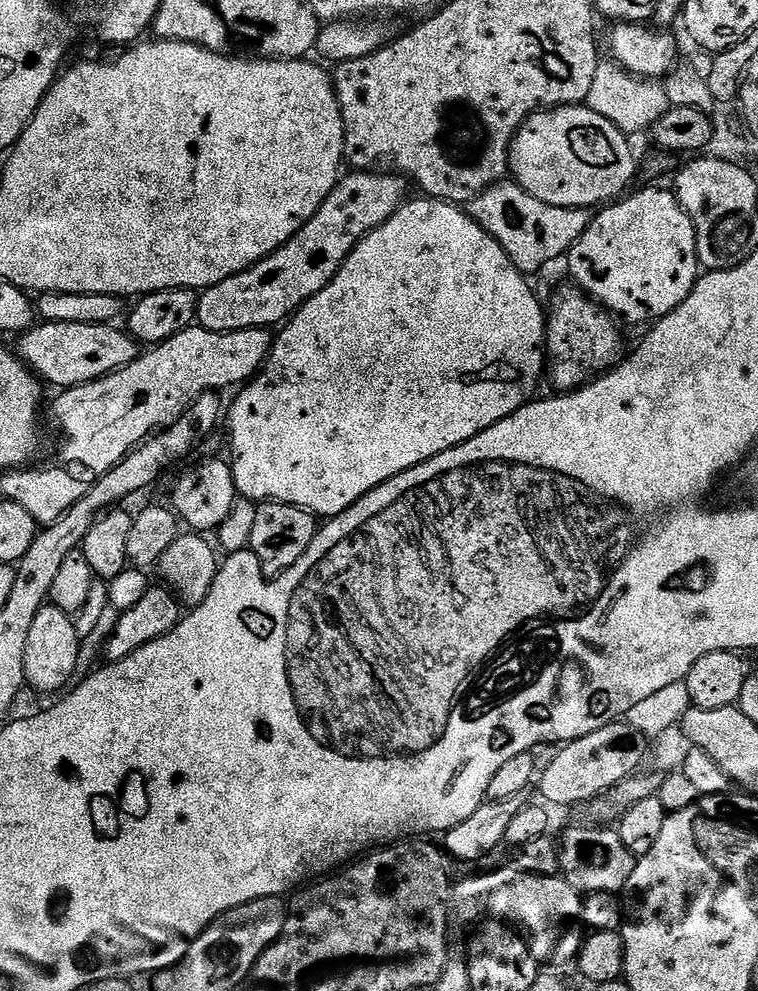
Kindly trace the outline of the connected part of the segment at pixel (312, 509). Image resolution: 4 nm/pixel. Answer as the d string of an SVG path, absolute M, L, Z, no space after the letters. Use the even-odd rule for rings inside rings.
M409 199L401 204L399 210L385 224L378 226L360 239L358 246L354 246L354 250L346 258L346 262L342 262L338 274L334 274L334 278L330 283L322 290L318 290L318 294L314 294L314 298L310 298L302 307L297 308L287 323L275 333L268 361L264 363L264 367L256 373L253 379L249 380L247 384L243 385L235 393L235 395L237 394L236 401L233 402L232 409L229 412L227 409L226 412L226 424L228 420L228 428L232 431L232 456L230 455L230 463L232 473L234 474L234 482L236 483L236 491L243 499L253 502L293 504L299 508L305 508L307 512L312 513L317 518L337 516L346 511L350 506L354 506L354 502L358 502L358 498L362 498L370 490L382 486L382 482L386 482L390 478L394 478L398 474L402 474L406 470L410 470L414 466L418 466L422 462L426 462L430 458L450 450L454 446L464 444L470 438L482 434L482 430L502 422L502 418L514 414L522 405L529 403L533 399L534 393L532 391L539 386L540 375L543 372L545 375L546 372L546 308L540 305L539 298L532 293L532 288L528 285L529 277L517 270L514 262L506 254L506 250L502 250L500 243L482 226L478 226L478 222L474 222L463 207L449 204L447 200L419 199Z

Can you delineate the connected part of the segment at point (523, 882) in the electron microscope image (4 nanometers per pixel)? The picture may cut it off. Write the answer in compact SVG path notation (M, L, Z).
M515 866L500 868L497 872L484 872L481 876L468 876L457 888L456 885L454 888L455 915L457 912L464 920L477 919L476 921L489 916L501 922L511 922L513 925L519 926L526 933L528 948L534 954L537 962L552 959L572 962L580 955L582 928L578 921L583 905L581 893L573 890L559 875L536 876L533 872L521 872Z

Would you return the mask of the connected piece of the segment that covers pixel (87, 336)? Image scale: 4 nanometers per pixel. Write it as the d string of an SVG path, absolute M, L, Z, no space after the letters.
M40 322L23 333L19 340L18 355L20 359L41 381L49 380L50 383L57 384L57 389L60 390L73 388L79 384L102 378L111 372L116 372L119 368L124 368L130 362L134 362L142 352L141 345L133 340L127 331L120 329L119 332L112 324L83 324L82 322L54 322L50 324Z

